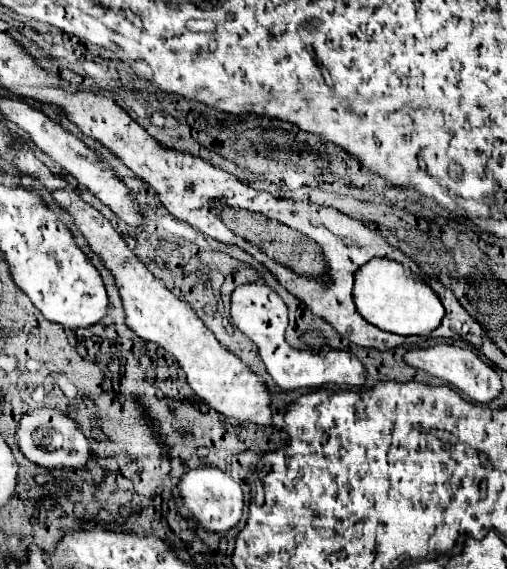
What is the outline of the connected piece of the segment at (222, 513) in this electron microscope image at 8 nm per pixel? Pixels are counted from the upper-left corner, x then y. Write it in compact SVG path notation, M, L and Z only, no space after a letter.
M204 465L198 467L190 473L186 473L180 481L180 495L184 505L194 513L196 521L214 533L222 533L232 529L240 517L242 517L242 507L244 507L244 495L240 485L224 471L212 467L212 465Z

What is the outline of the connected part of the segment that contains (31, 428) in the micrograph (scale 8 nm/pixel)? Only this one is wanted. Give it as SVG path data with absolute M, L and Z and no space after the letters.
M36 409L26 413L18 427L18 445L24 457L46 469L70 469L90 461L90 443L78 429L78 423L54 409Z

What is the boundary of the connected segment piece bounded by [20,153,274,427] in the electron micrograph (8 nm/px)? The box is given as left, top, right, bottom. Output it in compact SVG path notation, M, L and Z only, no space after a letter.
M20 153L20 169L26 175L36 177L46 185L46 189L52 193L52 197L58 201L62 209L66 209L80 231L84 233L84 239L92 247L94 253L98 253L104 261L104 265L110 269L110 273L116 279L116 285L122 295L124 311L126 311L126 325L142 339L152 341L160 347L164 347L168 353L174 355L174 359L180 363L182 371L188 377L190 387L196 391L200 399L204 399L212 409L226 417L234 417L240 423L256 423L264 427L272 427L272 409L270 409L270 393L264 383L264 379L256 377L250 367L240 361L240 357L232 355L204 325L204 321L196 315L196 311L182 299L178 299L166 285L156 279L148 267L128 249L122 235L110 225L110 221L98 213L92 205L84 203L78 193L74 193L72 185L66 183L60 177L48 175L46 165L36 161L30 155Z

